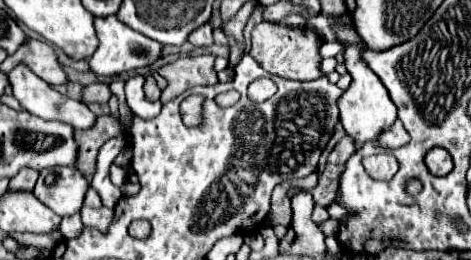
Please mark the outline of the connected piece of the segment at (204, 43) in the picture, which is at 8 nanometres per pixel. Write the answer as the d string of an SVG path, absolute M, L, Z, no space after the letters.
M204 24L202 28L198 28L194 34L188 36L188 42L194 46L194 48L208 48L214 44L214 36L212 36L212 26L210 24Z

